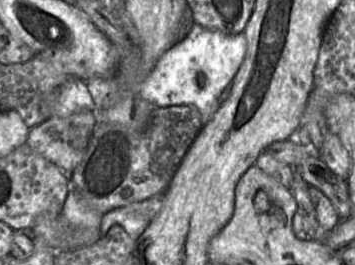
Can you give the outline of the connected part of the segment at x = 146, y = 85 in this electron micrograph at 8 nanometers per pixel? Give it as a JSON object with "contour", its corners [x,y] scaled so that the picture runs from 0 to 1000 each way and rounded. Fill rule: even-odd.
{"contour":[[[546,87],[530,136],[496,162],[439,238],[425,275],[392,321],[392,358],[437,404],[544,396],[569,434],[572,475],[617,404],[614,370],[642,306],[600,313],[611,275],[651,275],[679,249],[696,189],[690,121],[645,132],[580,109]]]}

